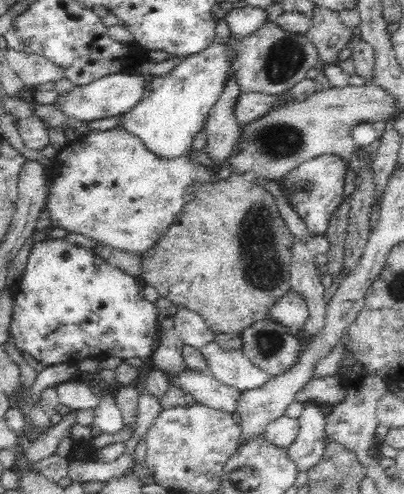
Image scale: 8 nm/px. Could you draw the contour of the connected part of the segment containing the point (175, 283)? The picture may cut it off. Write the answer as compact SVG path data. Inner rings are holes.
M235 169L232 174L230 174L230 178L226 178L226 180L218 180L218 182L212 182L212 184L194 182L194 198L185 204L181 212L175 217L172 225L164 231L164 235L152 246L152 249L140 255L142 258L142 276L146 284L153 286L160 293L161 297L170 300L176 307L184 307L192 310L192 312L198 313L216 336L222 333L241 333L244 328L252 326L254 322L264 320L275 306L274 304L291 288L290 264L292 264L293 261L292 248L294 236L292 232L286 228L284 218L280 216L278 200L276 200L264 186L260 186L260 184L256 184L254 181L254 177L242 175Z

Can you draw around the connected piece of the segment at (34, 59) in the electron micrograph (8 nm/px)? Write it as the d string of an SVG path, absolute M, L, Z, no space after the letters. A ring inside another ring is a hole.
M4 46L4 55L10 68L16 72L20 80L28 87L36 87L46 82L58 82L65 78L64 69L56 66L45 56L26 54Z

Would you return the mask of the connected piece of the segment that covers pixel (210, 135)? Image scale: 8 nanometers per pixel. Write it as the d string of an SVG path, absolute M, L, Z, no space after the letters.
M232 68L220 93L220 98L209 110L203 129L206 131L204 150L217 162L224 162L236 151L235 145L240 124L234 115L234 104L242 93L236 80L235 70Z

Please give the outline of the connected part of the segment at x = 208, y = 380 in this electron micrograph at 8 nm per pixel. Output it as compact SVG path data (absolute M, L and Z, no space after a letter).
M186 369L177 375L167 375L167 379L191 394L198 403L230 414L235 411L240 398L240 390L218 382L209 369L204 372Z

